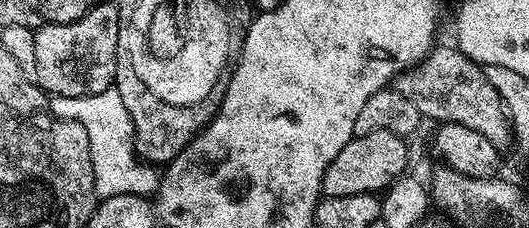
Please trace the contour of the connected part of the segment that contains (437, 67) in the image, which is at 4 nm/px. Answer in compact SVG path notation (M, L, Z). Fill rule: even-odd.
M437 44L420 65L396 78L394 88L418 107L421 118L428 120L429 117L435 123L465 125L493 139L499 138L500 128L506 125L501 102L485 84L481 66L459 48L449 45Z

